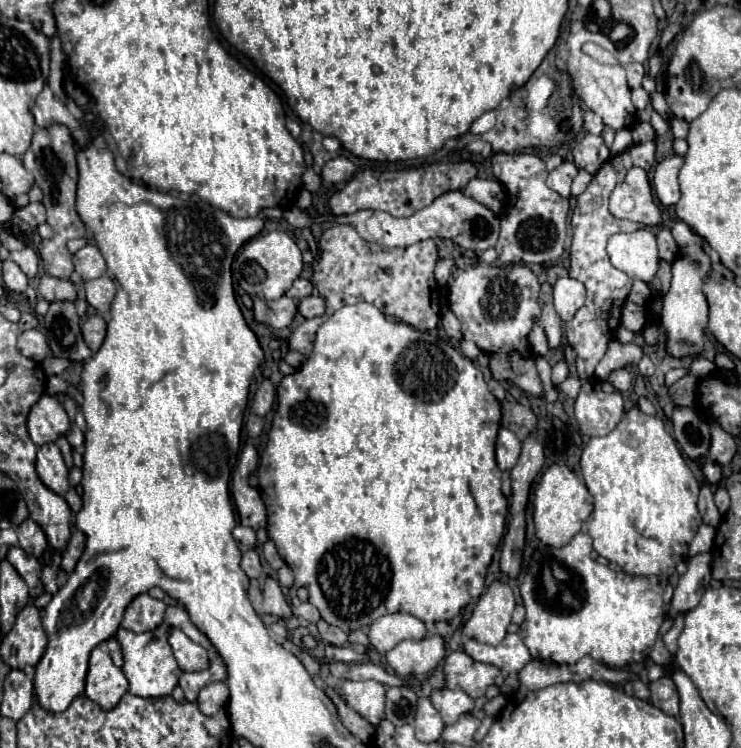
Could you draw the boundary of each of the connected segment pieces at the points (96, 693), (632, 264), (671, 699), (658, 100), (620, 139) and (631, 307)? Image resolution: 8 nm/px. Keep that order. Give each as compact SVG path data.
M99 647L89 657L89 671L85 681L85 695L101 709L111 709L127 693L129 685L119 667L113 665L109 653Z
M651 229L613 235L609 239L607 253L611 257L611 263L633 281L639 279L651 283L659 269L657 243Z
M669 675L649 683L649 689L651 689L651 703L655 707L659 707L663 713L667 715L673 715L673 717L679 717L679 693L677 693L677 687L673 683L673 679Z
M653 93L653 95L651 95L651 103L653 103L653 109L655 109L661 117L665 117L667 123L673 119L673 115L671 115L667 103L665 103L665 97L663 97L661 93Z
M619 129L615 135L615 143L611 147L611 155L617 155L621 151L625 151L627 147L633 145L633 137L631 137L631 129Z
M625 301L623 305L623 313L621 313L621 325L633 333L639 333L645 325L645 315L643 315L643 307Z

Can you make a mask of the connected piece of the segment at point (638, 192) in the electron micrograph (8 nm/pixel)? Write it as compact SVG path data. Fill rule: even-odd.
M629 169L625 181L611 193L609 211L621 219L637 221L647 227L661 225L661 209L653 201L653 189L643 169Z

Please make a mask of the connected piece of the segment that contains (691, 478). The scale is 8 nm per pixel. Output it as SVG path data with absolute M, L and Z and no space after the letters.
M633 407L609 435L593 437L587 443L581 455L581 475L593 495L595 509L587 519L587 531L595 551L631 575L661 575L665 571L667 575L675 575L675 565L685 559L689 543L701 525L697 511L699 481L683 461L665 423Z

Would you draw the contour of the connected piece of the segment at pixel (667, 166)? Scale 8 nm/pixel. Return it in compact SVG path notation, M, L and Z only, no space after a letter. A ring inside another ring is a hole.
M673 155L663 159L653 173L653 189L663 205L675 205L679 201L679 183L677 183L677 173L683 165L681 155Z

